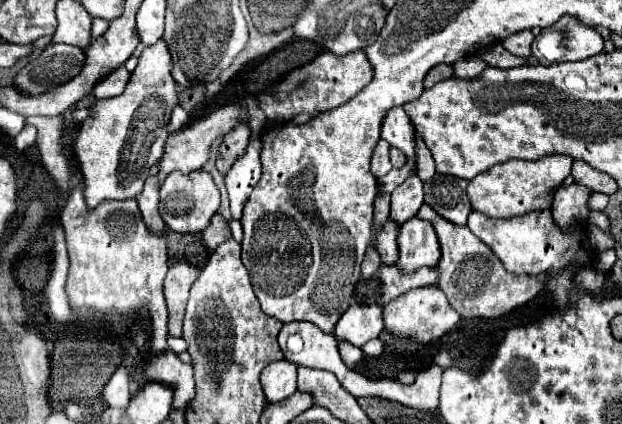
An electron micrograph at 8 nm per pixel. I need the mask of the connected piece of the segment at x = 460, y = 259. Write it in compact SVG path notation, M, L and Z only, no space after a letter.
M426 203L420 207L418 217L430 221L436 229L440 249L442 249L442 259L438 263L438 271L440 271L438 287L446 293L452 307L464 319L500 317L520 305L526 305L530 299L534 299L542 291L546 275L532 277L532 275L508 273L504 265L500 263L500 259L496 259L494 251L486 243L482 243L476 235L472 235L468 227L448 223L444 217L432 211L432 207L428 207Z

